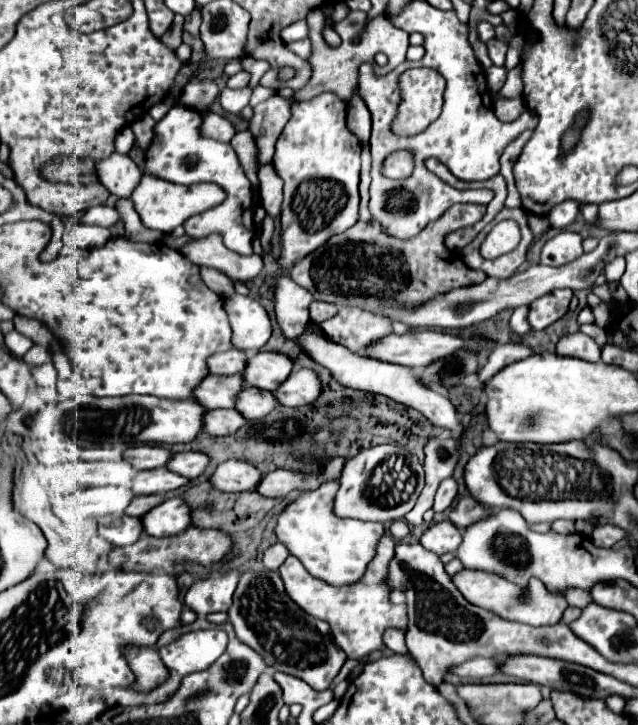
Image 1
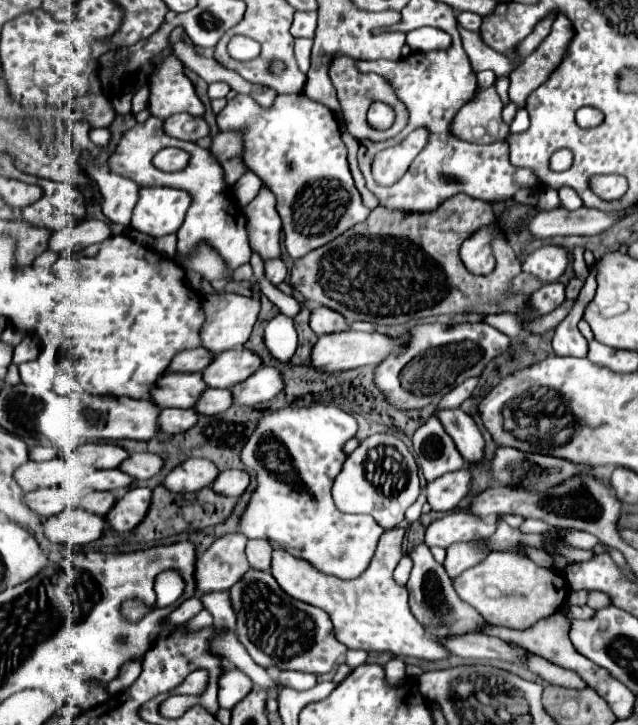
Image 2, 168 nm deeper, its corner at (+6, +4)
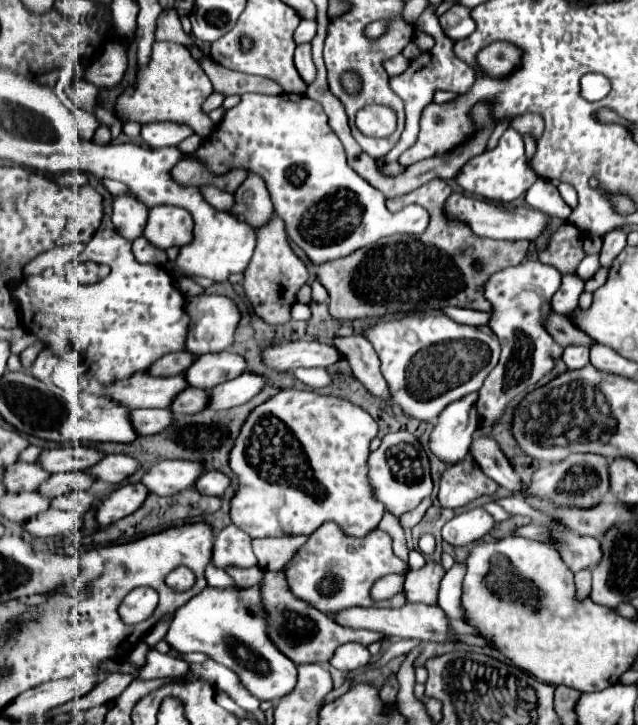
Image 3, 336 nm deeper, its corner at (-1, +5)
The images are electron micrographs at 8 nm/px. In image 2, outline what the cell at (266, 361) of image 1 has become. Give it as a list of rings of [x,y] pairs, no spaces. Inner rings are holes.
[[[226,350],[216,354],[202,370],[202,380],[208,388],[230,388],[236,382],[242,382],[242,378],[248,378],[248,374],[254,374],[260,364],[262,360],[250,350]]]

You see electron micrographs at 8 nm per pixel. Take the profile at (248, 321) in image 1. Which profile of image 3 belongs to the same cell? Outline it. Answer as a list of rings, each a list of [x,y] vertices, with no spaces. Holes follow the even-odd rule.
[[[195,295],[187,297],[187,313],[191,315],[191,327],[187,335],[187,351],[193,355],[225,351],[235,343],[235,329],[241,321],[241,309],[237,303],[225,295]]]

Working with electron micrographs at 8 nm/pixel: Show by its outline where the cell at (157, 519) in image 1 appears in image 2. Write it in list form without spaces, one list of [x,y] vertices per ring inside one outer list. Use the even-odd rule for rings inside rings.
[[[130,488],[104,516],[106,524],[118,534],[126,534],[126,530],[132,530],[138,520],[142,520],[142,514],[146,514],[146,506],[150,506],[150,494],[150,488]]]

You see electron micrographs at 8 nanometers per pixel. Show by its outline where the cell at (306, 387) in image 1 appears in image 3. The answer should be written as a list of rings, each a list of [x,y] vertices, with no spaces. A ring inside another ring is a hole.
[[[241,373],[239,377],[225,381],[223,385],[217,385],[215,389],[209,391],[211,409],[231,409],[237,405],[243,405],[245,401],[251,401],[257,393],[261,393],[261,389],[267,385],[267,379],[263,375],[255,375],[255,373]]]

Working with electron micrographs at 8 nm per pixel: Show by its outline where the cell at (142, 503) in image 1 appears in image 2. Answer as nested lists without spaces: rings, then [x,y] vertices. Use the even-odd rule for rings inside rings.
[[[92,492],[92,494],[84,496],[82,508],[92,512],[92,514],[106,516],[106,512],[114,506],[114,502],[116,502],[116,498],[112,492]]]

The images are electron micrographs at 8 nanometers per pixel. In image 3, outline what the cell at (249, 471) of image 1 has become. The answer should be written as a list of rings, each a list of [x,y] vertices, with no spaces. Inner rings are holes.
[[[161,461],[143,475],[141,483],[155,495],[175,495],[193,487],[201,473],[205,473],[205,467],[195,461]]]

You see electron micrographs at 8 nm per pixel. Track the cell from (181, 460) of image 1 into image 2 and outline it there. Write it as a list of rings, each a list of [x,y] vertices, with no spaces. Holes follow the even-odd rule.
[[[130,454],[120,466],[118,470],[122,470],[124,474],[132,476],[134,480],[148,480],[154,474],[158,474],[162,468],[162,458],[156,454]]]

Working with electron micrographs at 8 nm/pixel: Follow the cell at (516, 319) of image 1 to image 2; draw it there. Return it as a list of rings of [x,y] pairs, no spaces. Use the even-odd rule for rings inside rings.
[[[462,322],[454,326],[418,324],[408,330],[404,350],[390,354],[376,366],[374,384],[392,408],[420,410],[428,404],[438,404],[466,378],[480,378],[486,364],[506,352],[508,342],[508,336],[484,322]]]

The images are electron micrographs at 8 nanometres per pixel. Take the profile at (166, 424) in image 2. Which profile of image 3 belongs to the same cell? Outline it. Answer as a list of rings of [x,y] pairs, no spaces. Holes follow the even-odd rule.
[[[135,409],[131,411],[131,421],[139,435],[155,435],[173,423],[173,413],[171,409]]]

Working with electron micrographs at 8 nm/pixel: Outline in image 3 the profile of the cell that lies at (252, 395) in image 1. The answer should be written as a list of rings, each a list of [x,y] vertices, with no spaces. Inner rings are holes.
[[[187,387],[175,397],[175,401],[171,403],[171,411],[177,415],[179,413],[199,413],[207,405],[209,405],[209,393],[205,389]]]

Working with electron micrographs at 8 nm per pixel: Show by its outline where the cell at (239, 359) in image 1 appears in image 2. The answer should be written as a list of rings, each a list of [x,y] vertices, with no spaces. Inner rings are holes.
[[[192,348],[192,350],[182,350],[178,352],[166,372],[200,372],[206,362],[210,362],[212,354],[206,348]]]

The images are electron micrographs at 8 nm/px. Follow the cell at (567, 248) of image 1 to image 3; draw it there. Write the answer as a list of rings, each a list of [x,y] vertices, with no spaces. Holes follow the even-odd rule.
[[[523,261],[521,265],[507,267],[495,273],[485,285],[485,297],[493,303],[493,317],[489,327],[501,341],[499,365],[489,373],[483,387],[479,389],[479,427],[489,429],[491,421],[497,421],[505,407],[517,405],[545,373],[551,371],[563,347],[559,347],[545,331],[543,321],[551,311],[551,297],[559,289],[561,273],[553,265],[541,261]]]

